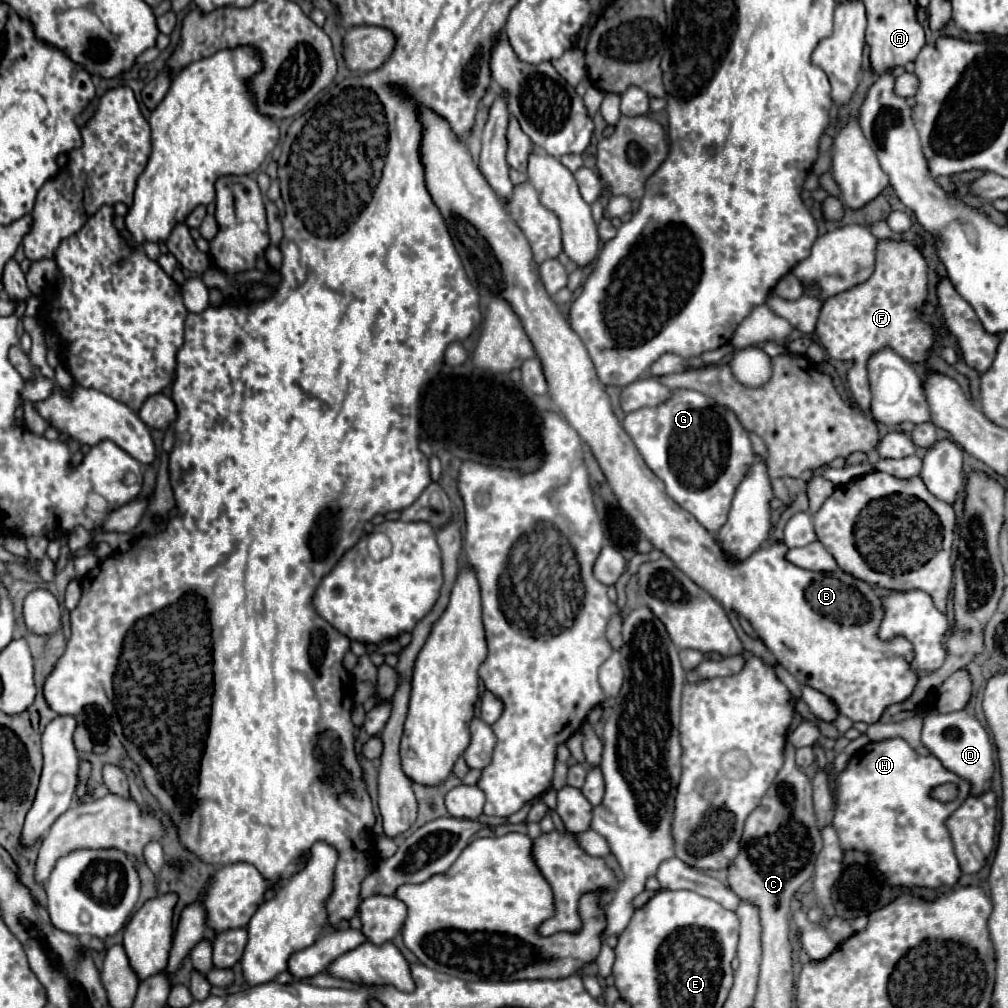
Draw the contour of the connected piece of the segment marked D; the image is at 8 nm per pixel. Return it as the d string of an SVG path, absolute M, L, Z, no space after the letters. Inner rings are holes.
M960 710L960 712L926 716L922 728L922 742L932 750L936 758L942 760L942 764L948 770L956 772L958 776L966 778L972 784L972 794L982 794L986 792L986 788L990 788L990 780L994 772L992 742L986 728L970 712Z

